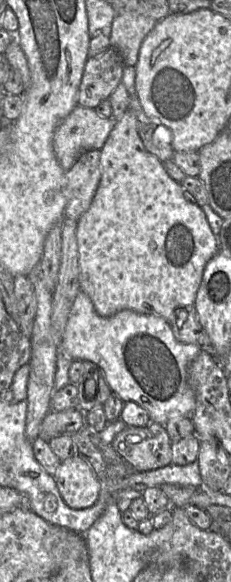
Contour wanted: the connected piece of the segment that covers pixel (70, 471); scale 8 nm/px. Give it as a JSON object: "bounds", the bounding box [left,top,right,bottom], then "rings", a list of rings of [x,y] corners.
{"bounds":[53,456,101,509],"rings":[[[80,456],[61,461],[53,477],[62,499],[70,508],[86,509],[96,503],[101,481]]]}

